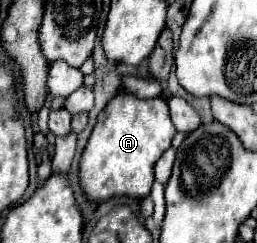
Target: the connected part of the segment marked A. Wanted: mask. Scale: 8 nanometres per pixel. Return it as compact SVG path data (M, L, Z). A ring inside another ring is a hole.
M116 93L98 115L80 159L80 183L86 197L94 203L102 203L116 195L146 197L154 183L154 165L170 147L174 135L176 129L168 113L168 103L162 97L138 101L132 93Z

